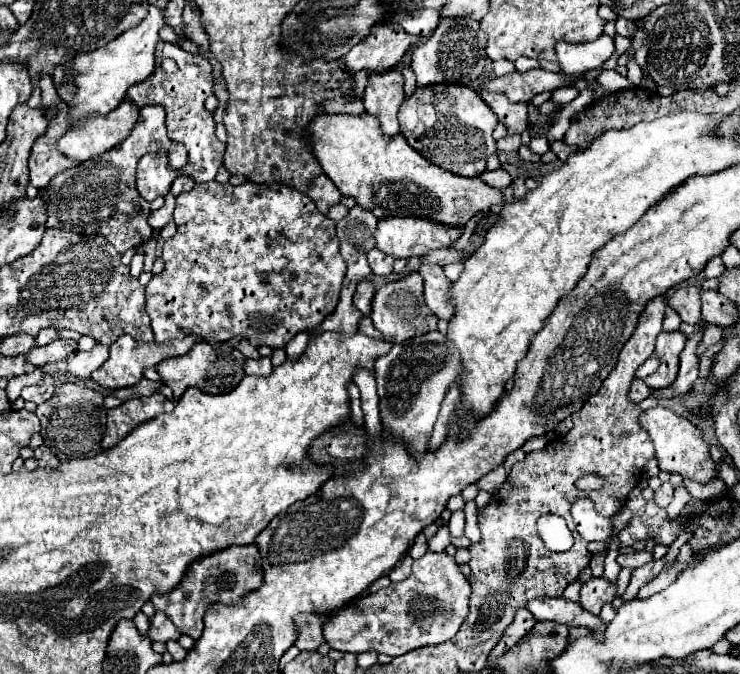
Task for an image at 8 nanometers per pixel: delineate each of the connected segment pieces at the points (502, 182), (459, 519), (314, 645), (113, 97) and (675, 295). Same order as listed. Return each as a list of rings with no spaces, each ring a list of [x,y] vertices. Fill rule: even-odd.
[[[505,169],[485,171],[485,173],[481,175],[481,179],[483,179],[489,187],[495,187],[495,189],[505,189],[505,187],[509,187],[509,183],[511,183],[511,175],[509,175]]]
[[[455,511],[449,519],[449,531],[453,537],[461,537],[463,535],[463,527],[465,527],[465,515],[463,511]]]
[[[301,613],[295,617],[295,623],[299,627],[299,637],[295,641],[295,645],[301,651],[317,651],[323,643],[323,625],[329,621],[329,617],[321,617],[321,615],[307,615]]]
[[[149,7],[149,15],[135,27],[135,29],[127,29],[125,33],[121,33],[119,37],[115,37],[113,41],[109,41],[105,47],[99,47],[95,51],[89,51],[89,53],[79,53],[73,61],[73,73],[77,71],[77,77],[75,77],[75,85],[77,85],[77,97],[75,101],[69,105],[69,111],[71,111],[71,121],[69,125],[73,125],[75,121],[79,121],[81,117],[93,113],[93,111],[99,111],[99,113],[109,113],[113,111],[123,99],[125,99],[125,93],[131,85],[135,83],[141,83],[145,81],[153,71],[155,71],[155,47],[159,43],[159,31],[165,27],[165,17],[163,17],[163,11],[157,9],[157,7]]]
[[[685,287],[685,289],[677,289],[667,297],[667,303],[671,309],[675,309],[679,313],[679,317],[685,323],[699,323],[701,319],[701,297],[699,297],[699,289],[697,287]]]

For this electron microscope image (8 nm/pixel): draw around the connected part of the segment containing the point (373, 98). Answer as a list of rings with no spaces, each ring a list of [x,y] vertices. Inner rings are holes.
[[[399,71],[373,73],[365,87],[363,105],[369,115],[375,115],[381,121],[381,131],[387,137],[399,133],[397,109],[403,101],[403,75]]]

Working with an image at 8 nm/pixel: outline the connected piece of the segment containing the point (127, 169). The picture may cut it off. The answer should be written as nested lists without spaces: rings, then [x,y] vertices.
[[[145,105],[139,111],[139,119],[131,135],[121,141],[111,151],[89,159],[77,167],[65,169],[55,175],[49,185],[41,191],[41,197],[47,205],[47,227],[67,229],[75,233],[103,235],[115,245],[119,253],[139,247],[153,235],[149,225],[149,201],[143,201],[135,187],[137,163],[145,153],[151,151],[168,151],[169,164],[179,170],[187,163],[187,150],[182,143],[171,141],[165,131],[165,109],[157,105]]]

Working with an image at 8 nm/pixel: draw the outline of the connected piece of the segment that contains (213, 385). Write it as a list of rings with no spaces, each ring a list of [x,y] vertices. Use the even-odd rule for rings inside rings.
[[[197,341],[189,353],[161,361],[157,365],[157,371],[159,371],[161,379],[173,389],[173,397],[179,399],[187,387],[197,387],[203,393],[227,393],[227,391],[231,391],[245,375],[243,363],[245,363],[245,357],[241,353],[235,353],[235,349],[229,343],[219,343],[213,347],[211,343]]]

